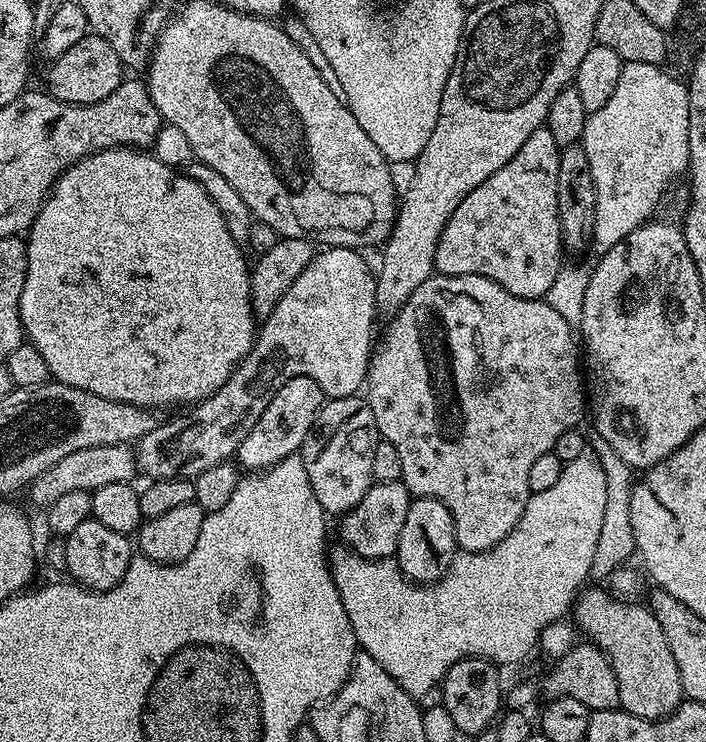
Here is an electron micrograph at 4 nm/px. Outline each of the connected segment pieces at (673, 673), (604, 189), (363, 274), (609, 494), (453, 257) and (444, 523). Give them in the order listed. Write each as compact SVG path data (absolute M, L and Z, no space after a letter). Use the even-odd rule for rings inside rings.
M600 586L592 587L596 588L585 587L577 595L574 616L576 612L577 626L603 652L614 670L620 708L643 720L664 719L681 704L685 694L682 678L678 678L674 654L670 654L670 646L666 642L666 634L662 634L662 626L658 626L658 618L654 618L652 611L643 603L629 602Z
M625 62L622 74L618 74L618 86L614 94L602 106L602 110L589 115L584 127L582 141L586 156L590 162L590 174L593 175L596 191L596 209L593 214L593 226L590 244L596 254L608 252L618 242L628 238L632 232L644 227L653 219L656 207L675 176L684 176L688 166L688 127L690 126L690 102L688 89L680 84L658 64L646 62Z
M329 247L327 250L321 252L324 252L321 256L320 253L313 255L312 260L306 266L306 270L302 270L302 274L294 282L294 286L290 286L290 290L286 290L286 294L282 298L282 302L278 302L274 314L270 314L270 318L259 325L256 334L256 343L252 345L244 361L235 368L223 386L214 395L208 396L205 400L199 401L195 406L189 407L185 411L188 412L185 416L176 416L173 420L165 419L156 429L150 434L143 436L135 445L136 466L141 473L145 472L148 478L152 480L169 480L175 476L195 478L201 476L206 470L210 470L210 466L218 466L219 464L231 461L235 457L236 451L240 449L240 443L246 438L246 434L250 434L250 430L254 430L258 418L262 418L262 410L266 410L266 406L274 398L274 394L278 394L278 390L282 390L282 386L286 386L286 382L290 382L290 378L298 378L299 376L302 378L314 378L314 382L318 382L318 386L324 391L325 397L328 398L356 396L359 393L359 388L361 391L365 387L368 379L368 365L374 351L372 327L376 324L376 316L378 317L378 309L376 307L376 278L373 269L368 269L367 262L360 257L363 255L355 248Z
M594 426L587 429L586 444L598 458L598 462L602 462L602 474L606 474L606 510L602 514L602 530L598 538L598 546L594 550L591 575L593 581L604 582L612 575L613 570L625 567L631 561L628 559L637 555L634 526L630 522L634 469L619 456L614 446L610 446L610 442L606 442L606 438L602 438L602 434L598 434Z
M545 126L534 130L530 138L482 186L470 190L462 202L458 202L458 210L446 222L440 235L436 251L435 271L441 276L485 276L502 286L510 294L521 296L527 300L539 300L547 297L554 278L558 278L566 247L561 236L559 204L558 204L558 166L561 145L554 142L554 134Z
M425 496L413 499L410 510L406 510L406 523L402 534L398 534L395 559L409 580L418 584L435 584L448 573L452 558L457 551L454 518L440 500Z

